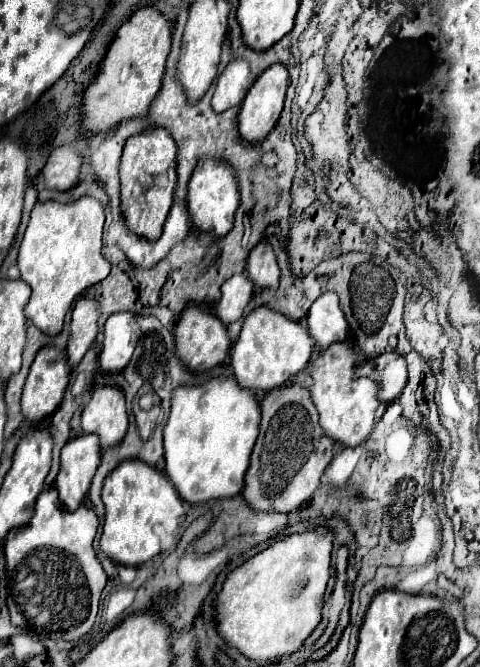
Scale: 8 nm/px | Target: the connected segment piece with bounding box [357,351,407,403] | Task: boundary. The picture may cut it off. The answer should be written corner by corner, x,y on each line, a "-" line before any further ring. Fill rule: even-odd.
391,351
367,359
361,367
357,367
357,375
377,379
381,383
379,399
391,403
401,395
403,387
407,385
407,363
399,353

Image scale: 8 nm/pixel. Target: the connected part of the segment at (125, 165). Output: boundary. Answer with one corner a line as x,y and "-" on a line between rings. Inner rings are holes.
153,127
153,129
141,131
125,141
121,169
119,169
119,175
121,175
121,209
125,213
129,229
133,233
137,233
139,237
153,241
163,231
163,223
167,219
173,191
177,185
175,155
177,155
177,145
165,127
-
143,185
147,185
147,191
143,195
145,203
137,203
137,201
141,201
139,193
141,193

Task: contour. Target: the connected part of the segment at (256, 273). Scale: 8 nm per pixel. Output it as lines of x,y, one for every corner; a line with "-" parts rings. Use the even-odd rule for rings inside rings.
267,241
257,243
247,259
247,273
257,289
277,289
279,287
279,267
273,247

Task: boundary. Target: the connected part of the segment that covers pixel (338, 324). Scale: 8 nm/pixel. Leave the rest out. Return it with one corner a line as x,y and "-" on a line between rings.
333,291
315,299
307,313
309,333
317,349
327,349
331,343
347,339
347,321
339,309
339,297

